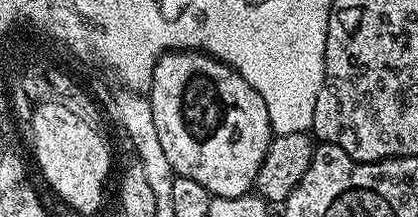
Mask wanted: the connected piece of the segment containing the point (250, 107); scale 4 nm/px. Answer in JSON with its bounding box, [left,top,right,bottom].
[154,52,273,198]

